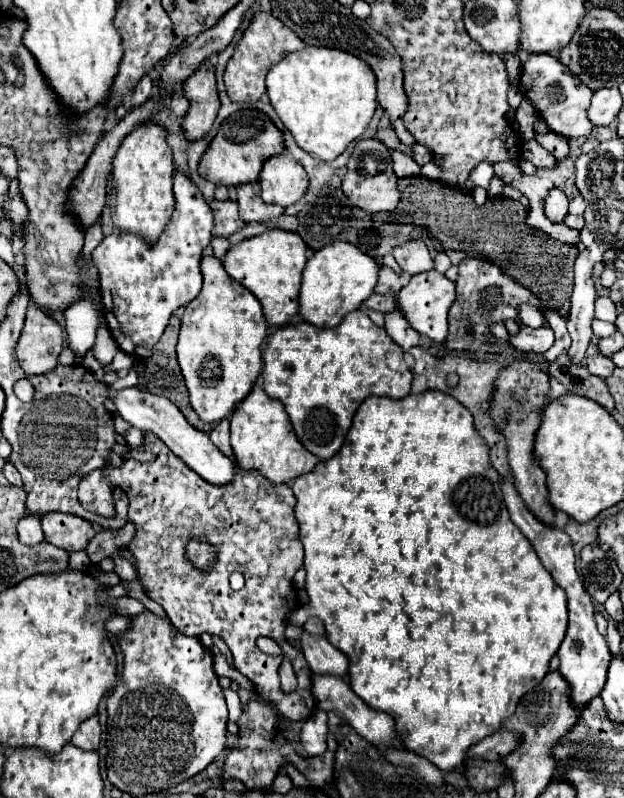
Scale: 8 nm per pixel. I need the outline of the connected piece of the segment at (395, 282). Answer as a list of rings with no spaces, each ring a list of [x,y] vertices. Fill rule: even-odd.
[[[381,267],[379,271],[379,283],[375,287],[375,293],[383,293],[383,295],[393,295],[397,301],[397,291],[401,289],[401,281],[399,277],[389,269],[389,267]]]

